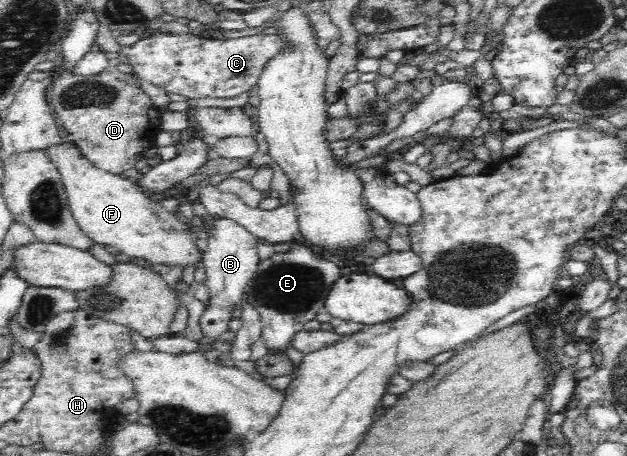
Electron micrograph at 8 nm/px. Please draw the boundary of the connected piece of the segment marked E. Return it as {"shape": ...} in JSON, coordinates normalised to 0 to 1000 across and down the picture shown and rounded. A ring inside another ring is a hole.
{"shape":[[[477,531],[463,539],[461,550],[439,555],[415,572],[391,632],[394,660],[413,682],[416,695],[416,743],[435,770],[456,770],[464,737],[483,721],[488,706],[504,697],[517,671],[523,634],[544,601],[534,572],[517,566],[506,544]]]}

